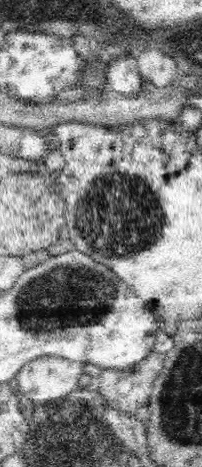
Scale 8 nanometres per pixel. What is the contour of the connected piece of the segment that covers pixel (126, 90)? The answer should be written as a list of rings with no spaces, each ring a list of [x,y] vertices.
[[[127,55],[111,61],[107,71],[112,90],[126,95],[136,95],[141,90],[144,78],[139,70],[136,56]]]

